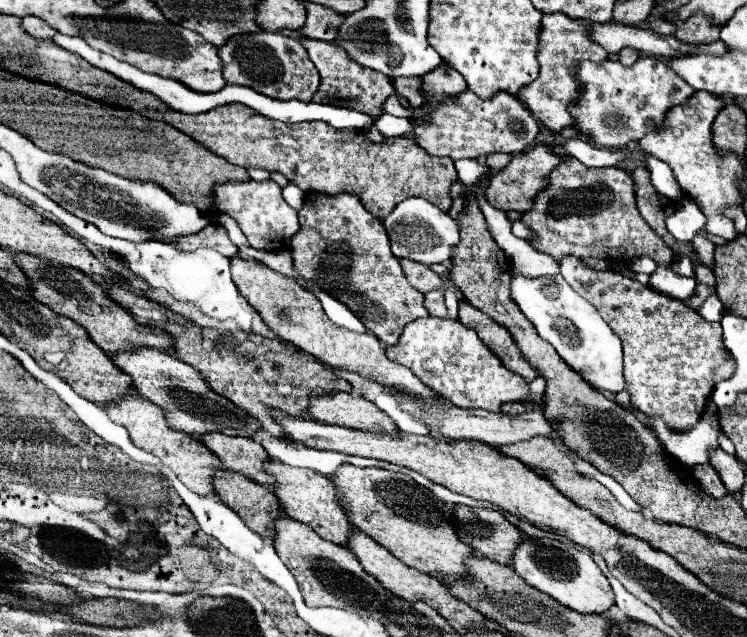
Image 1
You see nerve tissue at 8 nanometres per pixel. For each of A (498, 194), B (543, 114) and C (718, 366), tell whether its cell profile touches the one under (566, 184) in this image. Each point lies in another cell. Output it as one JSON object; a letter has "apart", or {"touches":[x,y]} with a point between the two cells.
{"A":{"touches":[543,189]},"B":"apart","C":{"touches":[571,255]}}

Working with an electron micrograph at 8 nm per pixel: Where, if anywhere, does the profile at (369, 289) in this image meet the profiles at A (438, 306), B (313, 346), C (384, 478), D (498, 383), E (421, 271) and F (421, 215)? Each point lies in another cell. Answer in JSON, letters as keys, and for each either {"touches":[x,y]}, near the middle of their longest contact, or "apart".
{"A":{"touches":[425,305]},"B":{"touches":[374,334]},"C":"apart","D":{"touches":[406,325]},"E":{"touches":[407,279]},"F":{"touches":[389,240]}}

